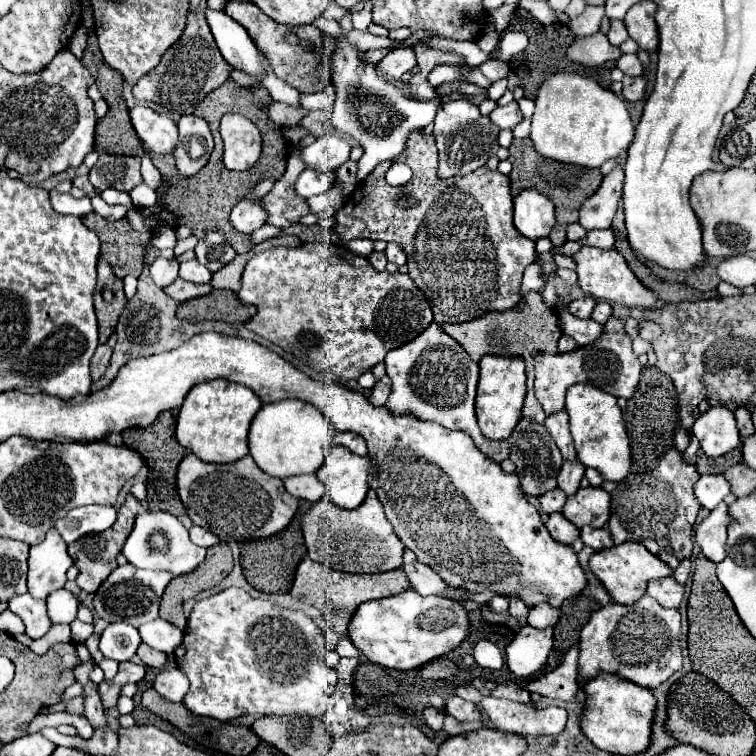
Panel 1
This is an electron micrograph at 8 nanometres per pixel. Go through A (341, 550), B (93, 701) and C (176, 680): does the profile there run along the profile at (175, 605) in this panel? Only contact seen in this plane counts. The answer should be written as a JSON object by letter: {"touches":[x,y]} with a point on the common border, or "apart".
{"A":"apart","B":"apart","C":"apart"}

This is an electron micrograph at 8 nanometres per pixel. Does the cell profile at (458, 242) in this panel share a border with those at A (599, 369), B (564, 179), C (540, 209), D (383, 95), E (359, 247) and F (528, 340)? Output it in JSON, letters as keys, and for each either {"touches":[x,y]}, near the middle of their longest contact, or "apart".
{"A":"apart","B":{"touches":[510,185]},"C":{"touches":[515,225]},"D":{"touches":[396,156]},"E":{"touches":[358,238]},"F":{"touches":[478,316]}}

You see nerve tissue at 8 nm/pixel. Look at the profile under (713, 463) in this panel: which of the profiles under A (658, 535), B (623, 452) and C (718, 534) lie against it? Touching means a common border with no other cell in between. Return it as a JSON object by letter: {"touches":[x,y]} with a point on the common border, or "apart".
{"A":{"touches":[696,468]},"B":"apart","C":"apart"}

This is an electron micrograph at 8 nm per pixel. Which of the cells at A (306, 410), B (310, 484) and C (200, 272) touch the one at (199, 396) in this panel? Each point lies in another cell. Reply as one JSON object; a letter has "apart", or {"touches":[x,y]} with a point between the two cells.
{"A":{"touches":[249,428]},"B":"apart","C":"apart"}

